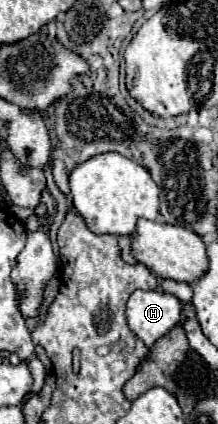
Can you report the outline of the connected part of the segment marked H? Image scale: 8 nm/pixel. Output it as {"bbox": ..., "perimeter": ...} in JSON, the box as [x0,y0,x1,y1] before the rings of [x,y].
{"bbox":[126,291,182,347],"perimeter":[[[134,291],[126,305],[126,321],[130,331],[152,347],[176,323],[180,323],[182,305],[174,295],[164,291]]]}

